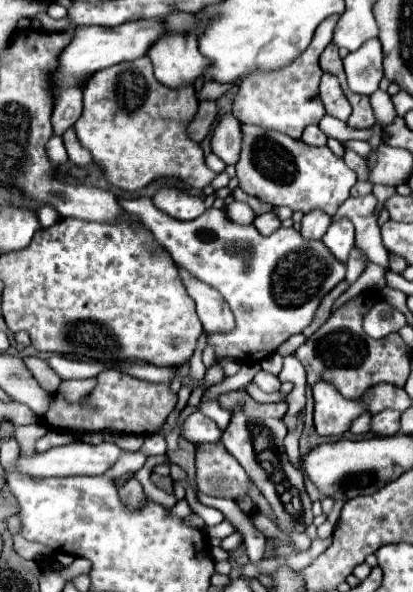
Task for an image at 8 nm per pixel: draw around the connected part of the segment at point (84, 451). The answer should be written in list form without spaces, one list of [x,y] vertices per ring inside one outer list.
[[[71,443],[63,447],[53,447],[45,453],[35,453],[31,457],[19,457],[17,469],[35,477],[69,477],[69,475],[103,475],[107,469],[115,465],[115,461],[123,455],[123,449],[113,443],[89,445],[89,443]]]

